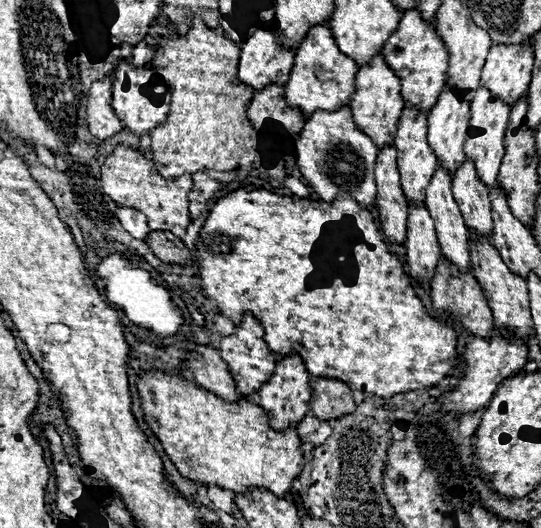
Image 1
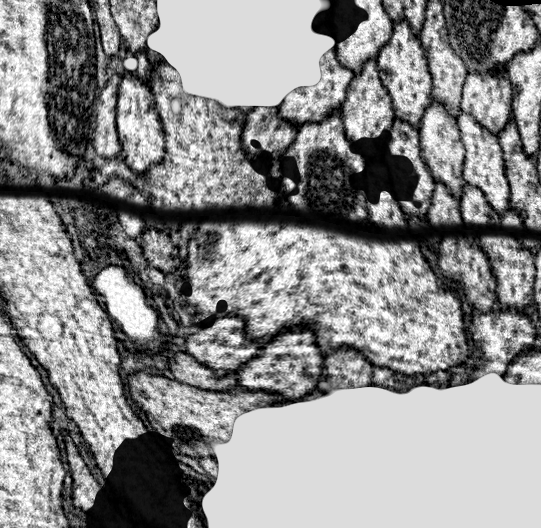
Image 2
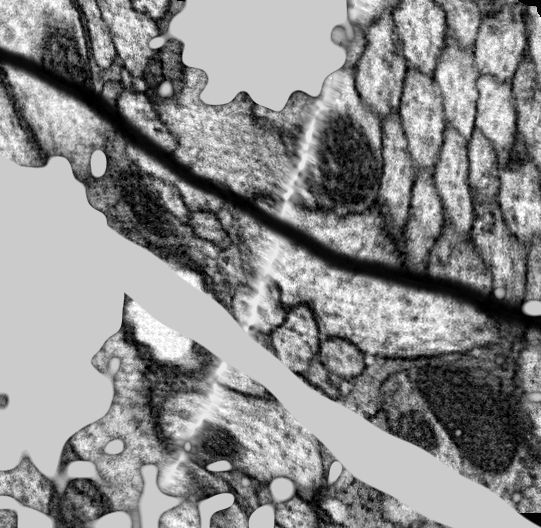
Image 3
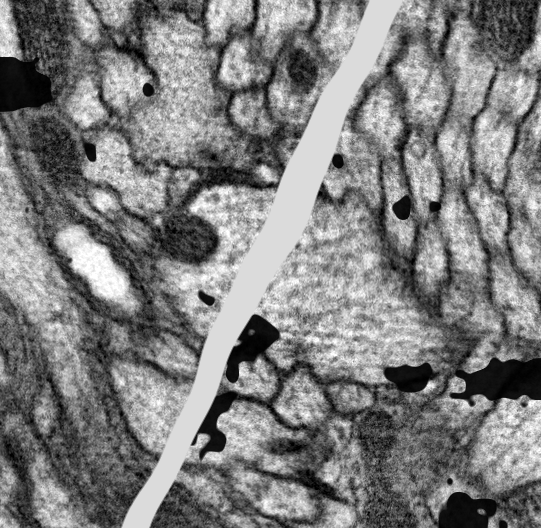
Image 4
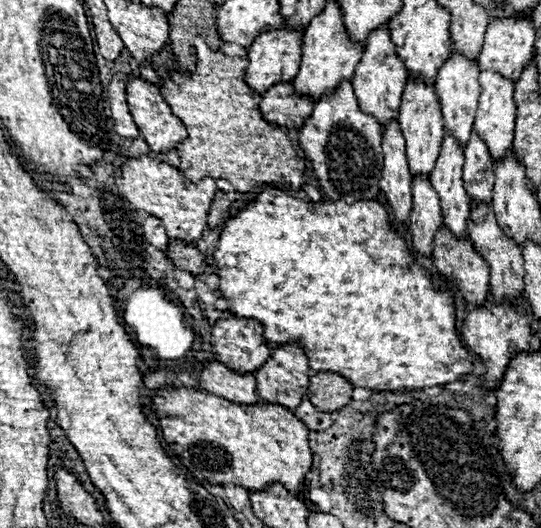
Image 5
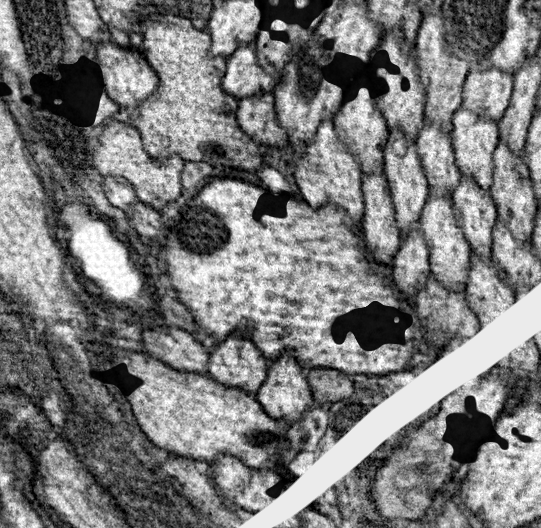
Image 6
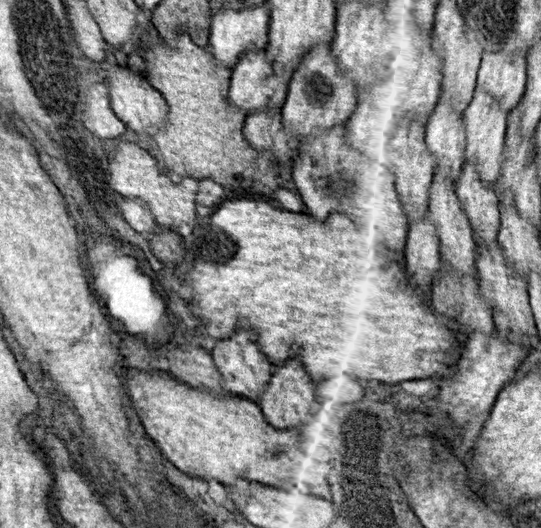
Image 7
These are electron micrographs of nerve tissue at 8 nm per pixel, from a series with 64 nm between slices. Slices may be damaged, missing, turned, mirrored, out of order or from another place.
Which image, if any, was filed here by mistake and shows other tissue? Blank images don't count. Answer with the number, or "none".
none

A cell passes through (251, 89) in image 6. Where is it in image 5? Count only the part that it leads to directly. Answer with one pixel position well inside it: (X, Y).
(274, 58)

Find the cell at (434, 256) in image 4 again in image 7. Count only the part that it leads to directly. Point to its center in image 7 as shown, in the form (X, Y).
(423, 256)

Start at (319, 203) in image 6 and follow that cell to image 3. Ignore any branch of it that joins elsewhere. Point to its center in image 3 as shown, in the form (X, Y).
(343, 141)

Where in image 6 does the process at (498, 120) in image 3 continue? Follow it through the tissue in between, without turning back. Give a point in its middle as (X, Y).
(474, 140)

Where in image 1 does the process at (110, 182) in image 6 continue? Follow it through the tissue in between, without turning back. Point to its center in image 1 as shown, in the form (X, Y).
(134, 222)

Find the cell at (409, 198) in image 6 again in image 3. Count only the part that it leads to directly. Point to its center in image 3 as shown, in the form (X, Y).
(422, 109)

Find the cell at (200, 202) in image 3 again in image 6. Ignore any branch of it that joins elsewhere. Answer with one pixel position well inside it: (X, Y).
(118, 151)

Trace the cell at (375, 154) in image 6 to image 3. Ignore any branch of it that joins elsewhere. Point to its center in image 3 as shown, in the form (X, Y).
(381, 74)

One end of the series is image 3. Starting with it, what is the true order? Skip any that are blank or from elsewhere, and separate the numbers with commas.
3, 5, 2, 1, 7, 4, 6

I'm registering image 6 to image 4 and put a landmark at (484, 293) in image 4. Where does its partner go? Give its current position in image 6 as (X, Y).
(461, 284)

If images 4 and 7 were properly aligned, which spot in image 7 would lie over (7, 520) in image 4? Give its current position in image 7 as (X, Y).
(30, 511)

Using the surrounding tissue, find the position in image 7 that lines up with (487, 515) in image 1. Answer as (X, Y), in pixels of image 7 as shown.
(501, 511)

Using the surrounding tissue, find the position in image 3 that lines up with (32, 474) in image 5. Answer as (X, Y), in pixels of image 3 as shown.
(36, 489)

